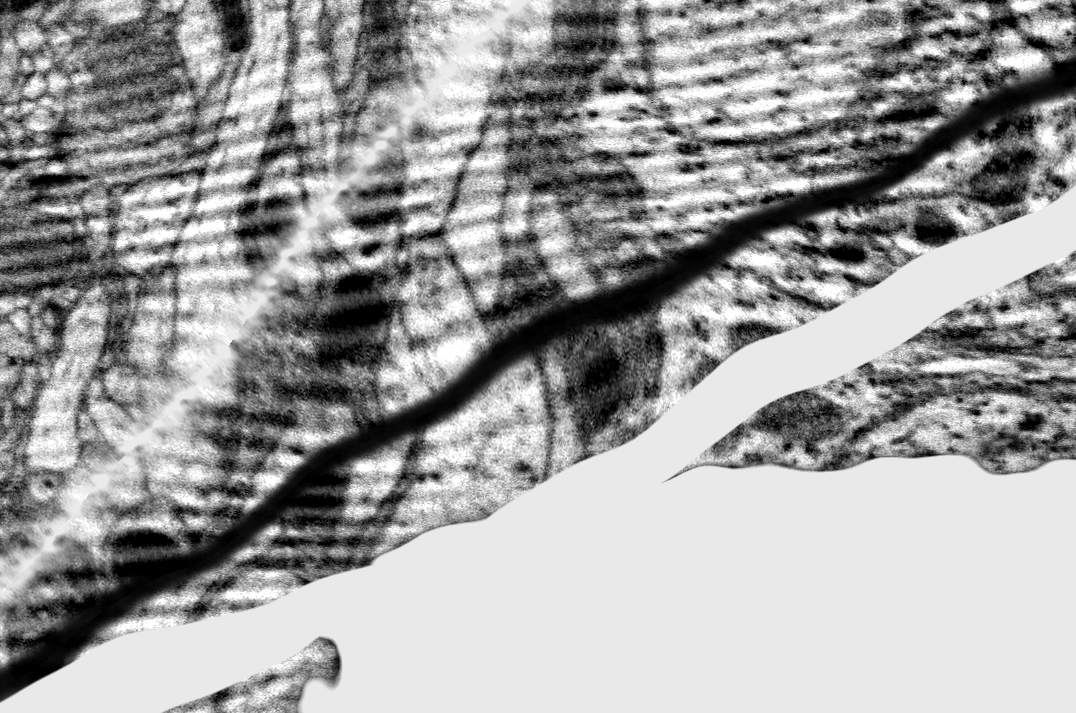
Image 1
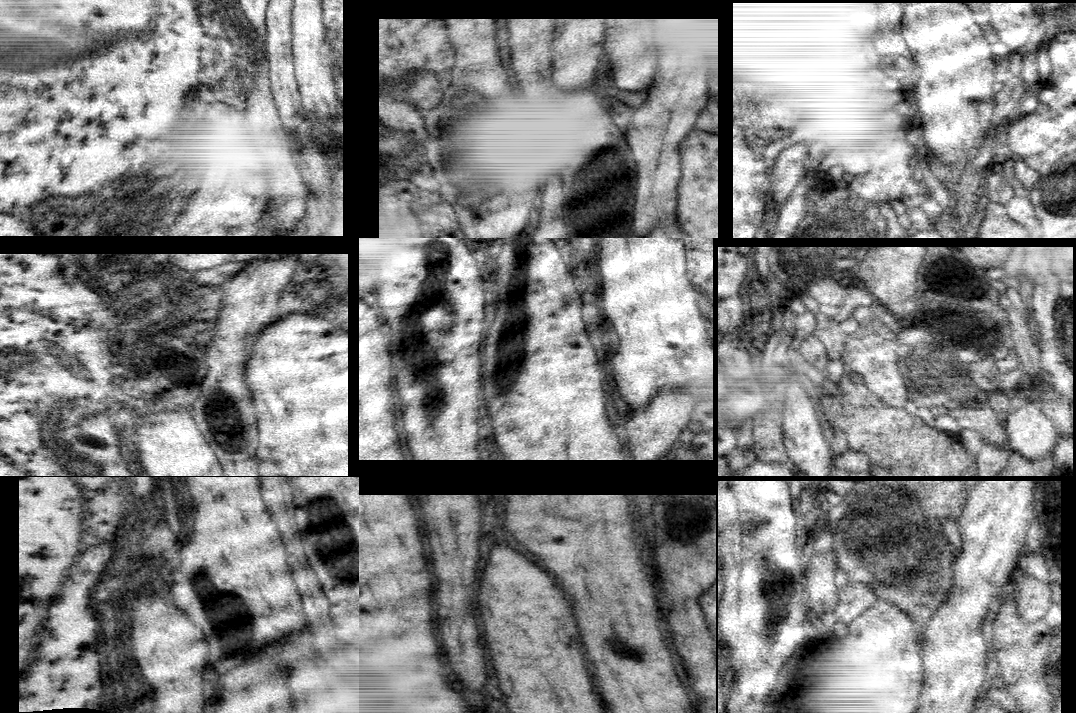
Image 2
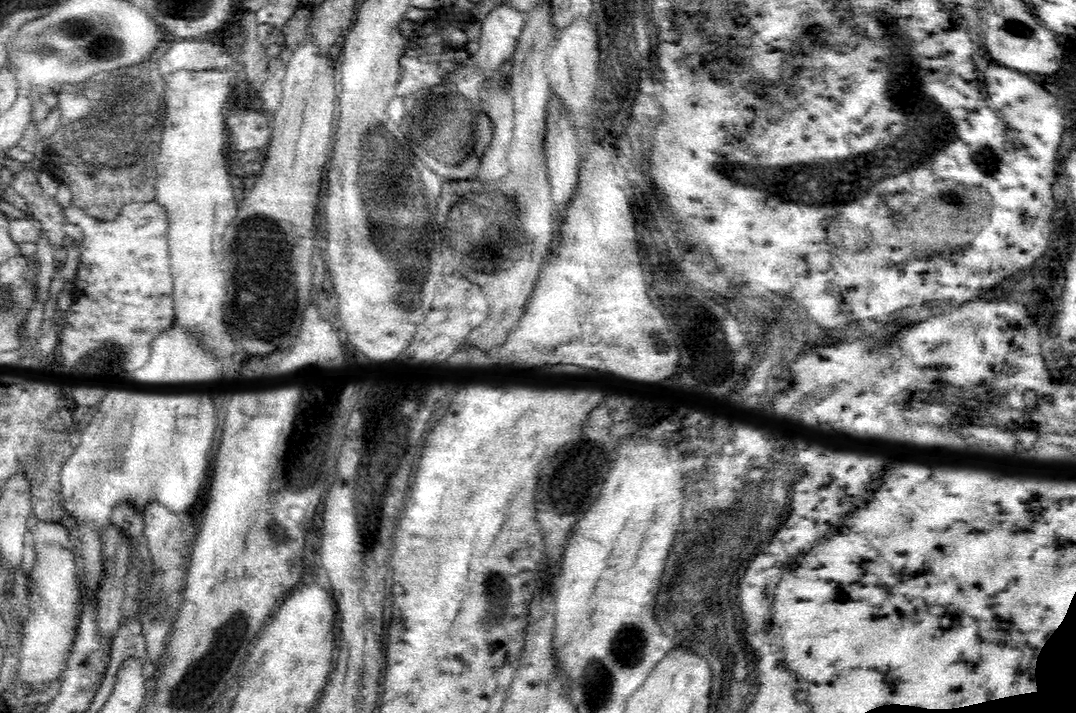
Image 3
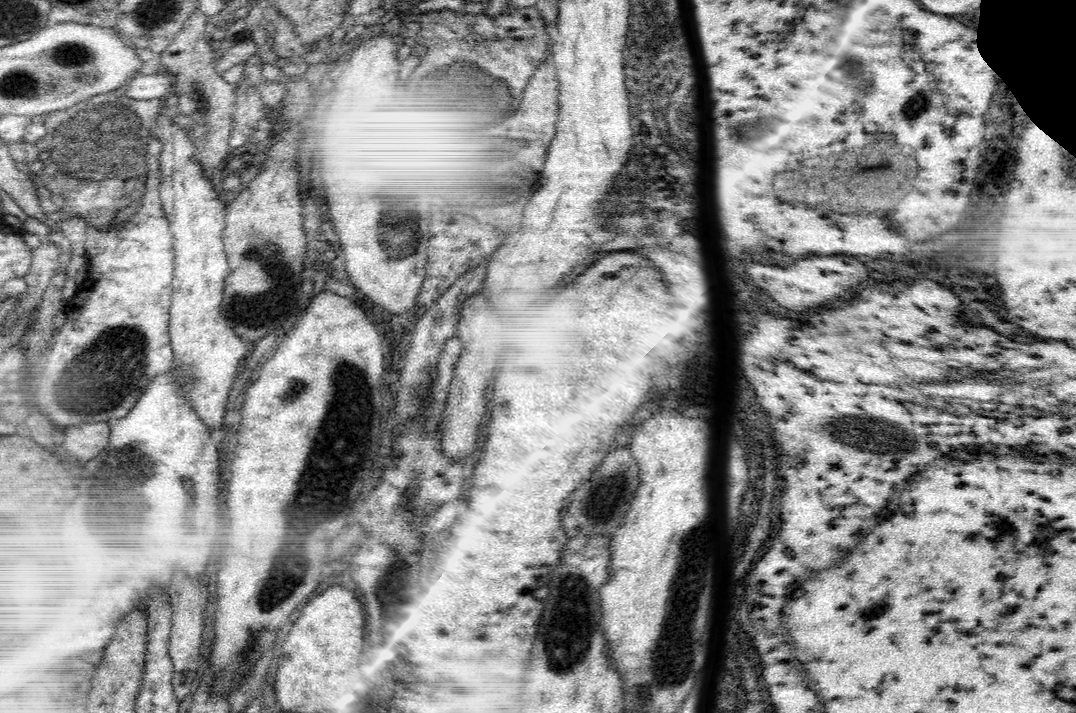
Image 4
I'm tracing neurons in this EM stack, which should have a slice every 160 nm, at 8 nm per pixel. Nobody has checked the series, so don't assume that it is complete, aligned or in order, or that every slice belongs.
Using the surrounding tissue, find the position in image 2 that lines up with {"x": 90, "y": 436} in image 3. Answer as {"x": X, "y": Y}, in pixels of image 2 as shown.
{"x": 745, "y": 408}

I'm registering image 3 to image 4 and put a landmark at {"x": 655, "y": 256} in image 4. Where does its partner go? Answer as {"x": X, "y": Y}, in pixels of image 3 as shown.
{"x": 640, "y": 352}

